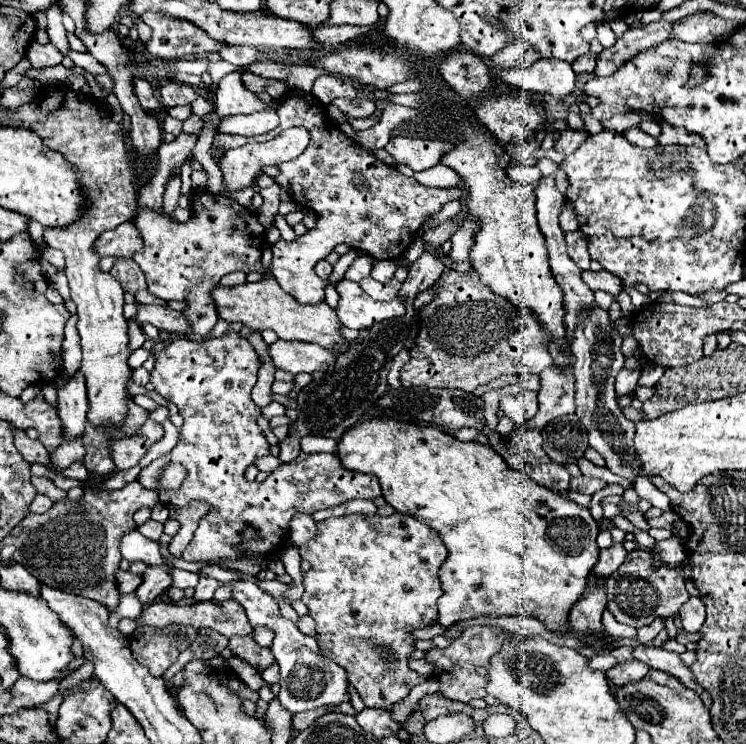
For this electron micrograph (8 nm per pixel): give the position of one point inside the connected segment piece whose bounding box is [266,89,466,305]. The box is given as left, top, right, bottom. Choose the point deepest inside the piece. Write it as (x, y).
(362, 202)

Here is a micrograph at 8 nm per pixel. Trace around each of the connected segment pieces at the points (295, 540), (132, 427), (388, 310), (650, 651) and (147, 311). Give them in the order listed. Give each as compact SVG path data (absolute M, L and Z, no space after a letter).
M300 513L298 517L294 517L294 521L292 521L292 529L290 529L292 545L302 547L302 545L306 545L310 539L314 539L316 535L318 535L318 523L314 521L312 515L304 515L304 513Z
M130 401L130 413L126 417L126 429L122 429L122 431L116 429L116 435L122 433L126 437L132 437L134 433L138 433L142 429L142 425L144 425L146 419L148 419L148 411L142 409L142 407L138 407L134 401Z
M348 279L340 280L335 288L340 295L340 303L336 309L338 319L350 329L368 329L382 319L402 317L404 313L404 305L400 301L372 301L358 283Z
M638 645L638 647L634 647L632 655L634 655L636 659L648 663L652 669L660 669L660 671L666 671L666 673L678 677L686 687L690 687L690 689L694 689L696 693L700 693L702 701L704 701L708 707L712 705L710 695L708 695L704 689L698 689L698 685L694 685L694 675L692 675L692 671L690 671L686 665L682 665L678 653L670 653L670 651L662 649L662 647Z
M140 305L138 307L138 315L136 315L138 323L152 323L154 327L174 333L174 335L188 335L192 331L190 321L186 317L182 317L180 311L174 311L170 307L156 307L156 305Z

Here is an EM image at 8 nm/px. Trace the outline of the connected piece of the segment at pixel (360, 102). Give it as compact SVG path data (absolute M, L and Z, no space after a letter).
M334 99L332 105L336 105L348 117L370 117L374 113L374 109L376 109L376 105L366 101L366 99L352 99L352 101Z

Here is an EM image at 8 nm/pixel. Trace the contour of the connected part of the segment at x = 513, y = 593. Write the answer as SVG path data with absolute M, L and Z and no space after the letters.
M374 417L356 423L340 437L338 457L348 471L376 475L388 505L440 535L448 557L438 571L444 591L438 601L438 623L450 627L456 621L480 615L524 615L540 619L550 631L568 631L568 611L582 595L600 553L596 545L600 529L588 507L540 487L524 473L510 469L490 445L476 441L464 443L436 427L420 427L392 417Z

